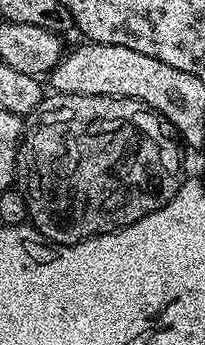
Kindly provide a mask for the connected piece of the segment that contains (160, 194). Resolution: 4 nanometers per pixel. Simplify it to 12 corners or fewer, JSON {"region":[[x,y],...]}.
{"region":[[52,92],[17,188],[56,245],[179,190],[180,142],[128,97]]}

